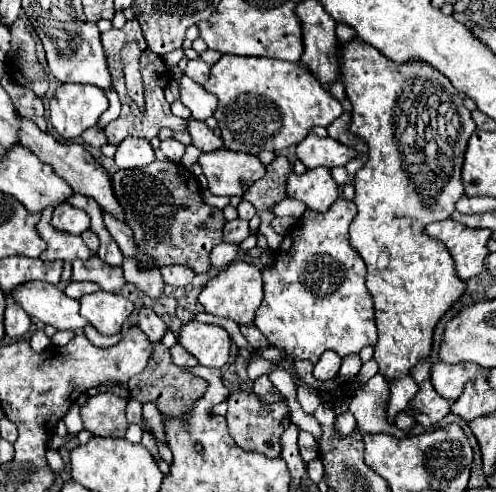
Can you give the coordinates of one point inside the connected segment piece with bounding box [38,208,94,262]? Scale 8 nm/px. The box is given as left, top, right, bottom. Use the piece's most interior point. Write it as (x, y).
(65, 247)

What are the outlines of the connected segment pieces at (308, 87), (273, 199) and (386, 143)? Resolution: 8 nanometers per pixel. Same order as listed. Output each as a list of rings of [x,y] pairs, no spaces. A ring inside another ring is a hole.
[[[222,56],[210,70],[210,80],[204,84],[204,90],[210,94],[216,94],[220,104],[214,112],[214,118],[218,120],[218,128],[222,132],[224,146],[234,152],[246,152],[258,156],[262,150],[278,152],[282,148],[294,146],[306,138],[312,126],[328,126],[332,124],[342,112],[342,104],[332,98],[320,82],[314,78],[314,74],[294,62],[282,62],[276,58],[250,58],[250,56]]]
[[[276,156],[274,162],[266,166],[266,176],[262,180],[258,180],[256,184],[252,184],[246,190],[246,194],[242,196],[258,210],[258,216],[262,220],[260,234],[264,234],[268,238],[268,246],[272,250],[276,250],[282,244],[282,236],[276,234],[270,226],[270,222],[274,220],[272,206],[288,196],[286,194],[286,180],[288,180],[290,172],[292,172],[292,164],[288,162],[288,158]]]
[[[356,40],[340,48],[342,82],[352,104],[350,132],[366,140],[370,150],[366,166],[360,168],[354,178],[354,204],[358,206],[358,214],[350,224],[350,242],[368,268],[366,286],[374,298],[374,320],[378,328],[374,360],[378,362],[380,374],[388,380],[390,386],[388,422],[392,424],[396,414],[404,410],[418,392],[418,384],[410,376],[410,370],[420,360],[430,360],[432,336],[438,320],[466,290],[466,282],[454,274],[454,260],[450,258],[450,252],[442,242],[426,236],[424,226],[450,218],[456,200],[464,194],[460,170],[466,144],[476,130],[476,124],[458,96],[458,90],[454,90],[450,80],[442,78],[442,74],[432,66],[424,62],[406,62],[398,66],[374,50],[374,46]]]

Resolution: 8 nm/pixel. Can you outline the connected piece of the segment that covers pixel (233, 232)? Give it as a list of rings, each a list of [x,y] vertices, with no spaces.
[[[232,220],[224,224],[224,240],[226,242],[236,242],[240,244],[242,240],[246,240],[250,236],[250,228],[248,228],[248,220]]]

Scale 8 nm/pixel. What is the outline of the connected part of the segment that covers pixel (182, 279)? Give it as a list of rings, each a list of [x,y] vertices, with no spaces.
[[[164,266],[160,270],[162,270],[164,282],[170,286],[188,286],[194,278],[194,272],[186,266]]]

